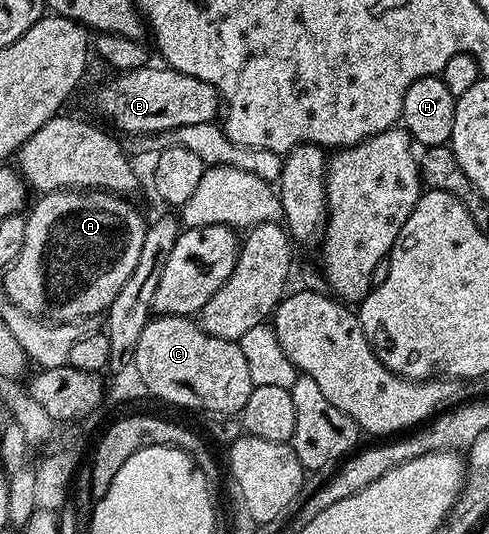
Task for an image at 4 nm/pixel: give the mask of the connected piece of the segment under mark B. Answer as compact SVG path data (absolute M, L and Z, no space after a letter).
M146 64L134 70L122 70L97 90L97 110L110 118L125 134L136 136L168 135L191 124L217 122L222 109L214 86L195 76L180 74L164 64Z

